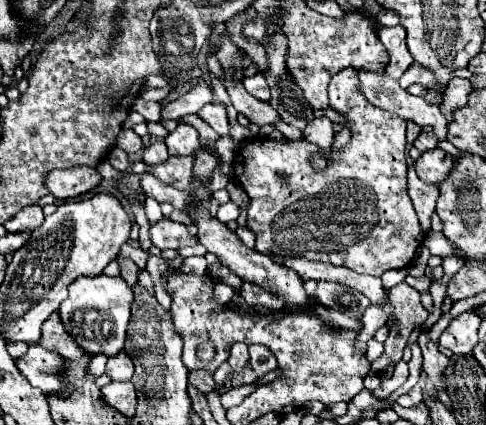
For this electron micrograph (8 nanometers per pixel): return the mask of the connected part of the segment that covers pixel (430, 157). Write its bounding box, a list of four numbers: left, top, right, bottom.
[415,148,455,184]

